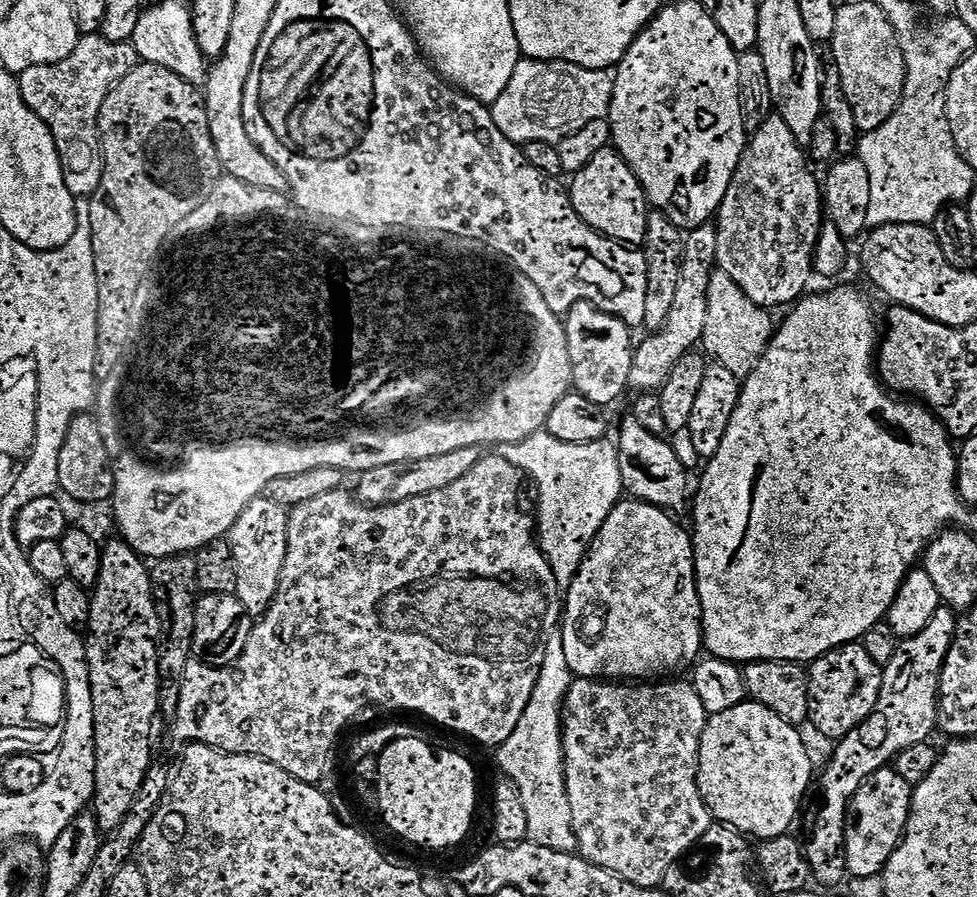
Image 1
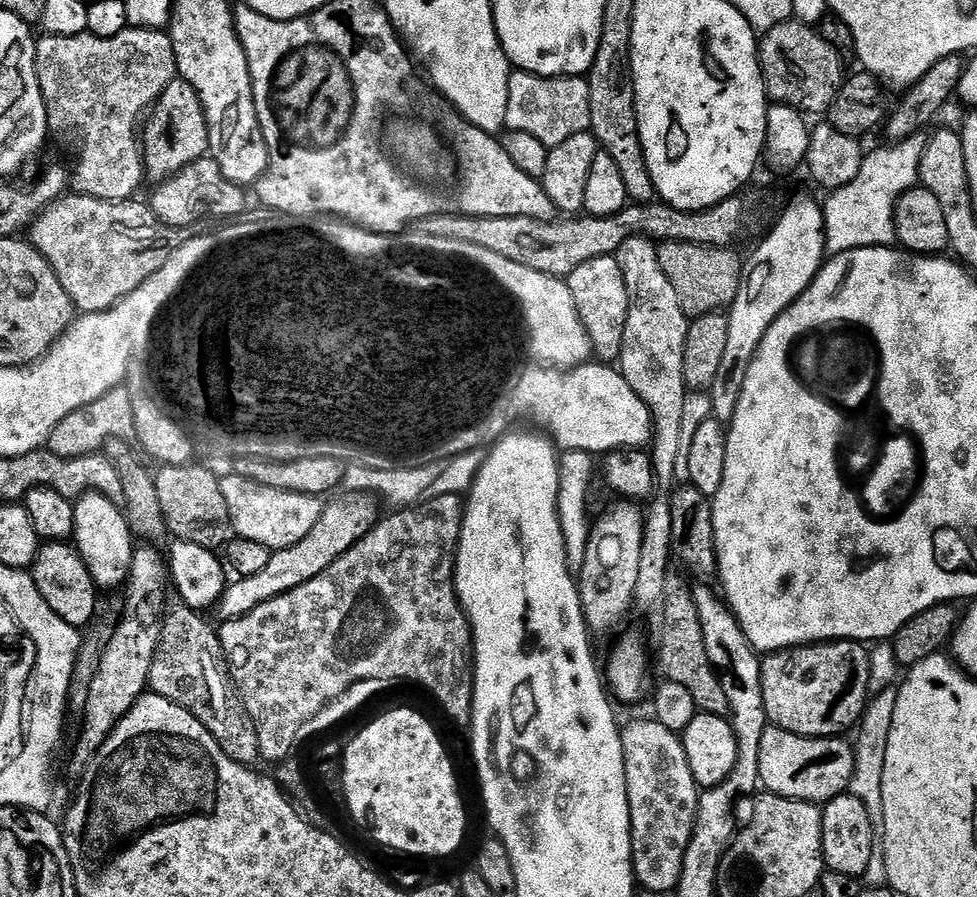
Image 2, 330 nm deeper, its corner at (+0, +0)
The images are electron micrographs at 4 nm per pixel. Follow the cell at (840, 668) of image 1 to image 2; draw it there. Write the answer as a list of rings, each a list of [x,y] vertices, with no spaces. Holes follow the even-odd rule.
[[[830,640],[767,653],[760,669],[769,725],[799,736],[836,738],[844,734],[860,720],[870,699],[868,653],[863,643],[854,640]]]

